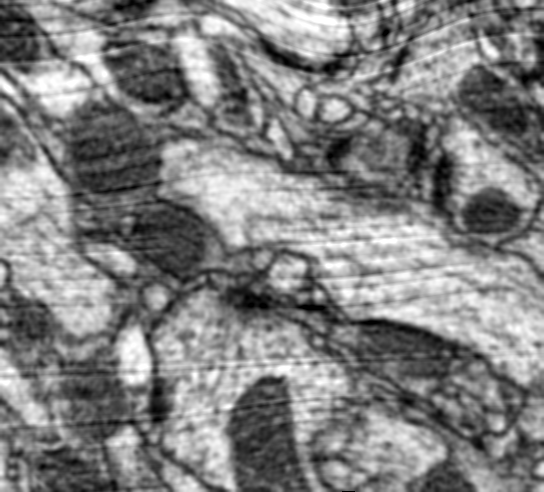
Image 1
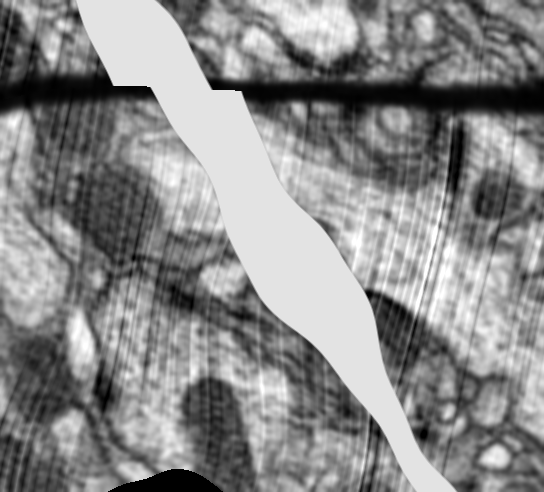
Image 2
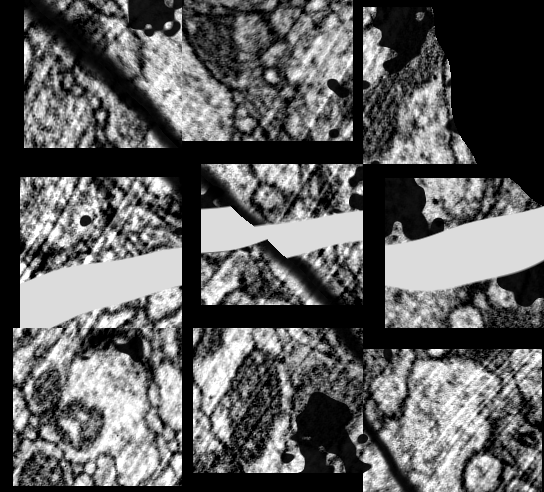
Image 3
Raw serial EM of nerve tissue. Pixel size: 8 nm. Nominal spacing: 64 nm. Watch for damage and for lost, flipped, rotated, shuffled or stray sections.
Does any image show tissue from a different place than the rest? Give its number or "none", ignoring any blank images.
none

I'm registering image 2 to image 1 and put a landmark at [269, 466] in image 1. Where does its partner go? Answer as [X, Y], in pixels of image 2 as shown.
[225, 465]

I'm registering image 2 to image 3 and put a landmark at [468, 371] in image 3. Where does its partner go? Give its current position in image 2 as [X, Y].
[39, 322]

